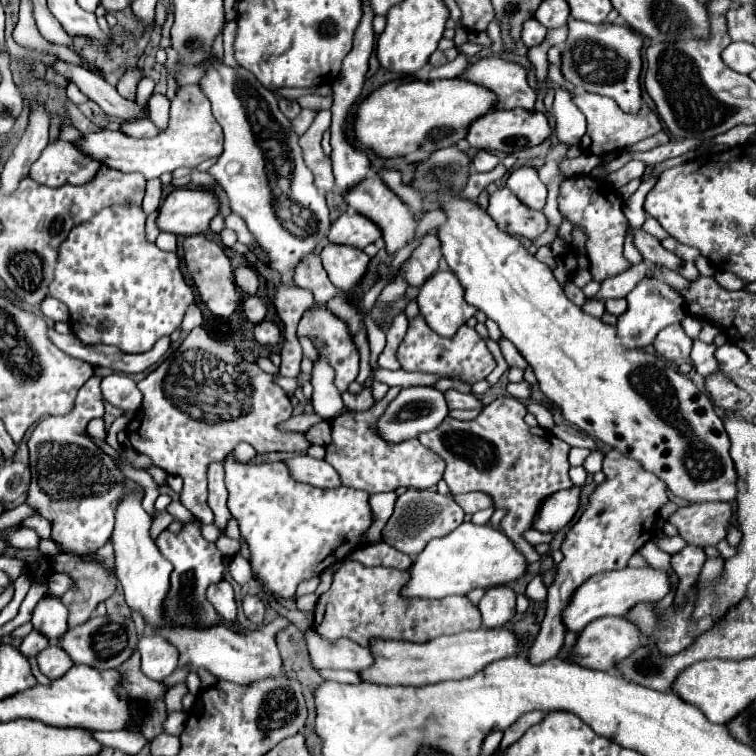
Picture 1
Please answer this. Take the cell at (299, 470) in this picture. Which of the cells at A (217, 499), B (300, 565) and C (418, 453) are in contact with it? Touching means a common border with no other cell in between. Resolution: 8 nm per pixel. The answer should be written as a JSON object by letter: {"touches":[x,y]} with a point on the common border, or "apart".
{"A":"apart","B":{"touches":[307,482]},"C":{"touches":[334,470]}}

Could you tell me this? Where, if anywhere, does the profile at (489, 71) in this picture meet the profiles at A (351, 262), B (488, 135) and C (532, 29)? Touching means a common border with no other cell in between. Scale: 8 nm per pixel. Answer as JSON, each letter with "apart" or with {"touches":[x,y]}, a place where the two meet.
{"A":"apart","B":{"touches":[513,108]},"C":"apart"}

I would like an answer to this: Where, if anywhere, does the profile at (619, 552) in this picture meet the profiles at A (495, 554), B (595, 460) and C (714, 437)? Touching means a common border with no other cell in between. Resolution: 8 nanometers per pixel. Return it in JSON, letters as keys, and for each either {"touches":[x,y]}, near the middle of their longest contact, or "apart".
{"A":"apart","B":{"touches":[601,463]},"C":{"touches":[641,466]}}

